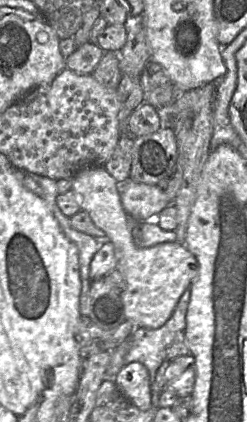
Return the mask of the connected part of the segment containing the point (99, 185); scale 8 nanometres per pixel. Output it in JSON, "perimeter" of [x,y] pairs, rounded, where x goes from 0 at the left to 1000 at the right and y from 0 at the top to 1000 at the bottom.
{"perimeter":[[[356,393],[320,403],[291,422],[287,453],[308,462],[328,500],[360,509],[462,583],[474,637],[506,666],[490,709],[510,758],[571,777],[632,780],[668,768],[798,652],[794,611],[721,573],[563,588],[538,571],[530,517],[494,491],[474,431],[421,393]]]}

